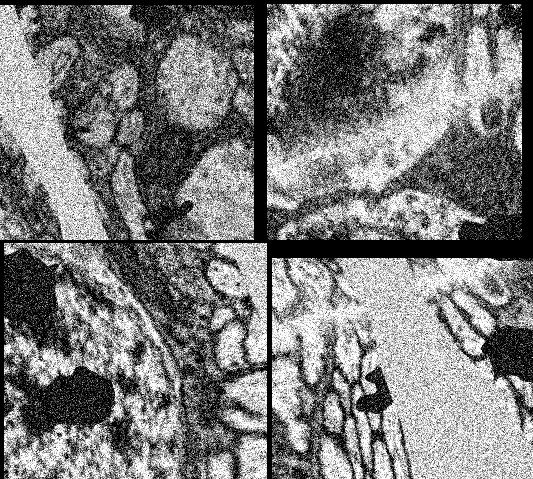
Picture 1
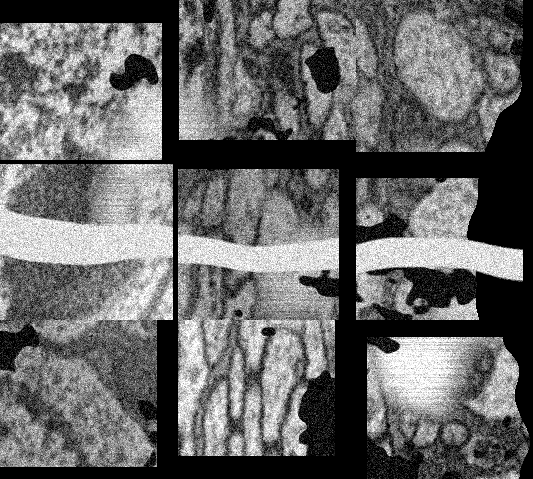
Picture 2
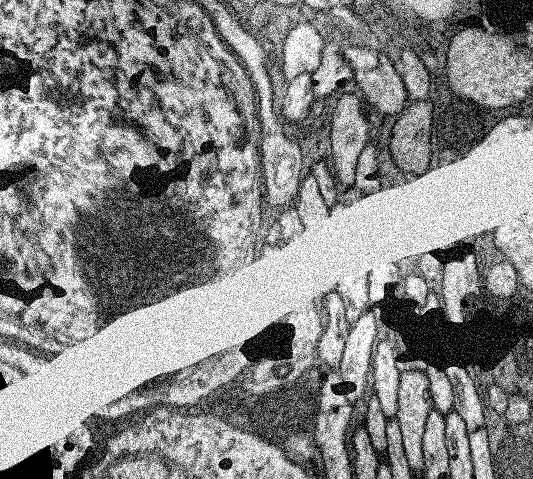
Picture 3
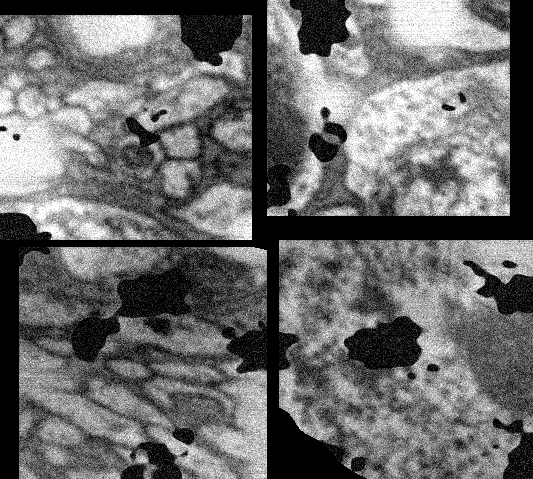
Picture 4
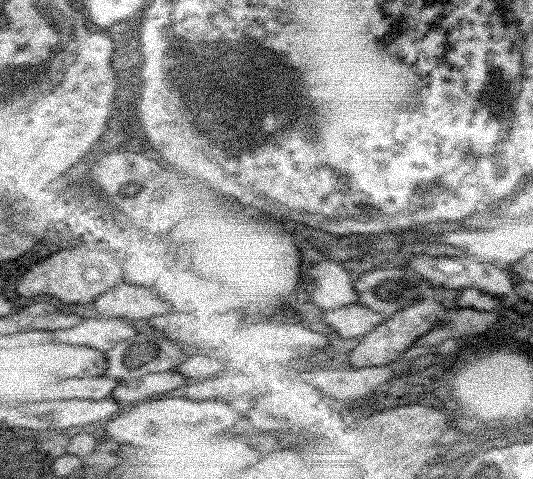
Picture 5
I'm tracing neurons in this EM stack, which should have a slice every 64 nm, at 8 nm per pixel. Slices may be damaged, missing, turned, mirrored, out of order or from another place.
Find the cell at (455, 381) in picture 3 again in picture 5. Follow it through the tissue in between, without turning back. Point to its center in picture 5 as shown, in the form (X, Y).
(44, 415)

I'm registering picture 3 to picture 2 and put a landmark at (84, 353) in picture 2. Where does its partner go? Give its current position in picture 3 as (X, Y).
(209, 408)

